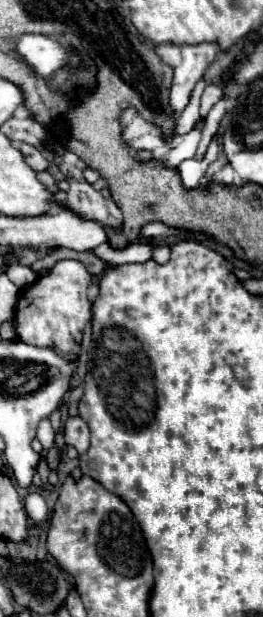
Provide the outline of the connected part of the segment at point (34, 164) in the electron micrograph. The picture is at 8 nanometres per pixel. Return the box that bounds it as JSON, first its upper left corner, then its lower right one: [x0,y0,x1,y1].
[18,143,50,171]

